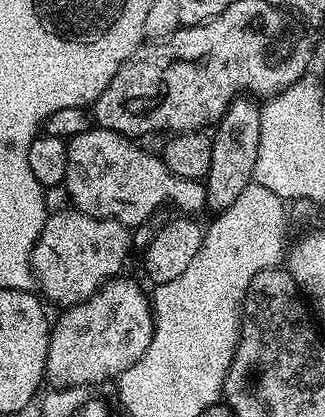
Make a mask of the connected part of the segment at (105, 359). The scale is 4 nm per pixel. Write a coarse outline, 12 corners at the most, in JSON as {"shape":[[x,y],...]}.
{"shape":[[110,278],[52,323],[50,387],[120,378],[151,344],[150,295]]}

